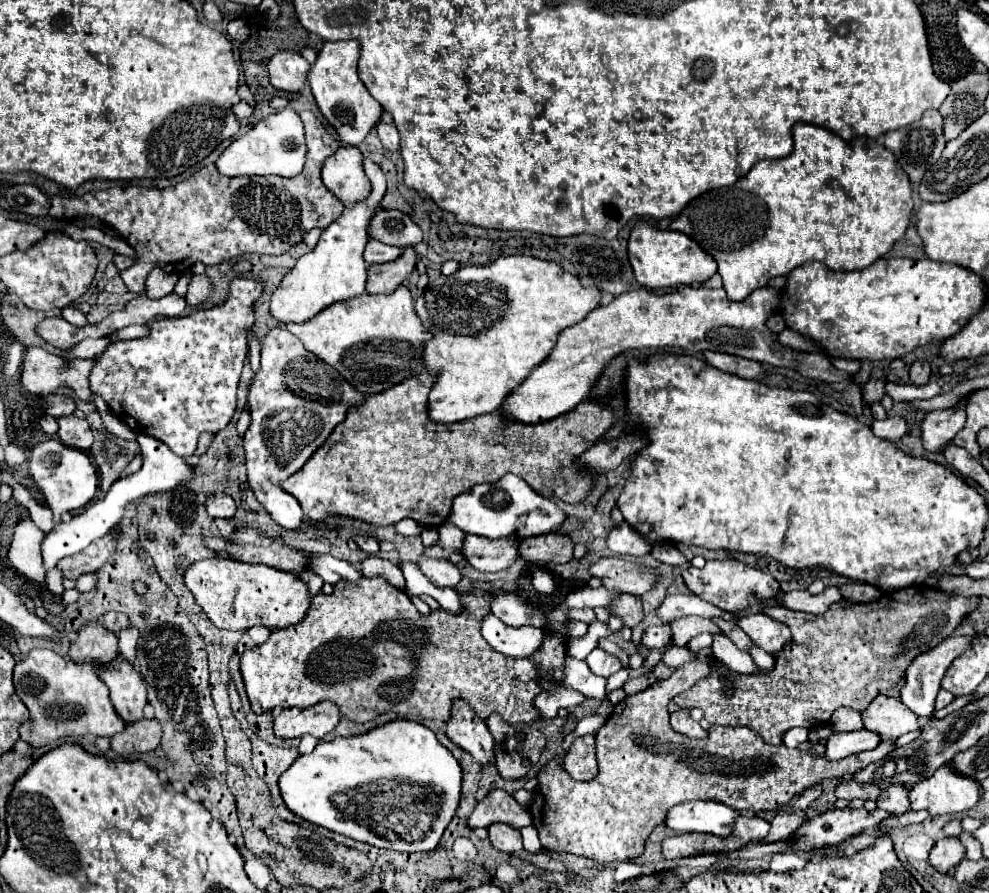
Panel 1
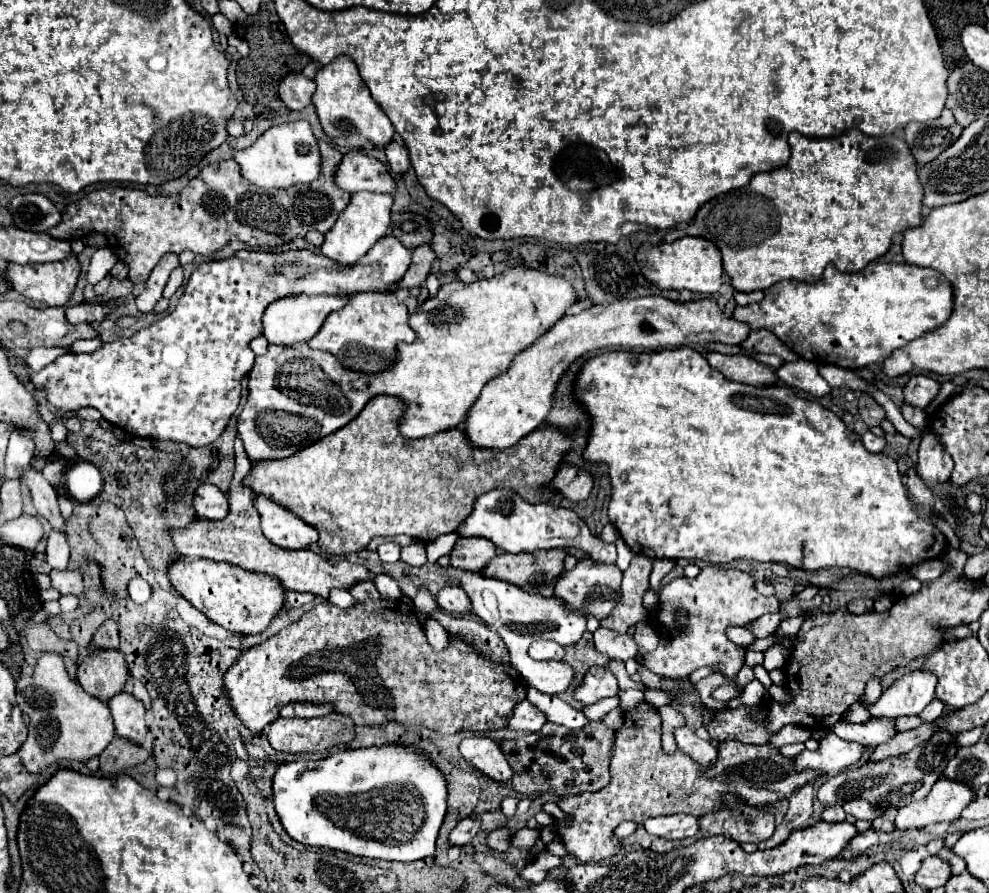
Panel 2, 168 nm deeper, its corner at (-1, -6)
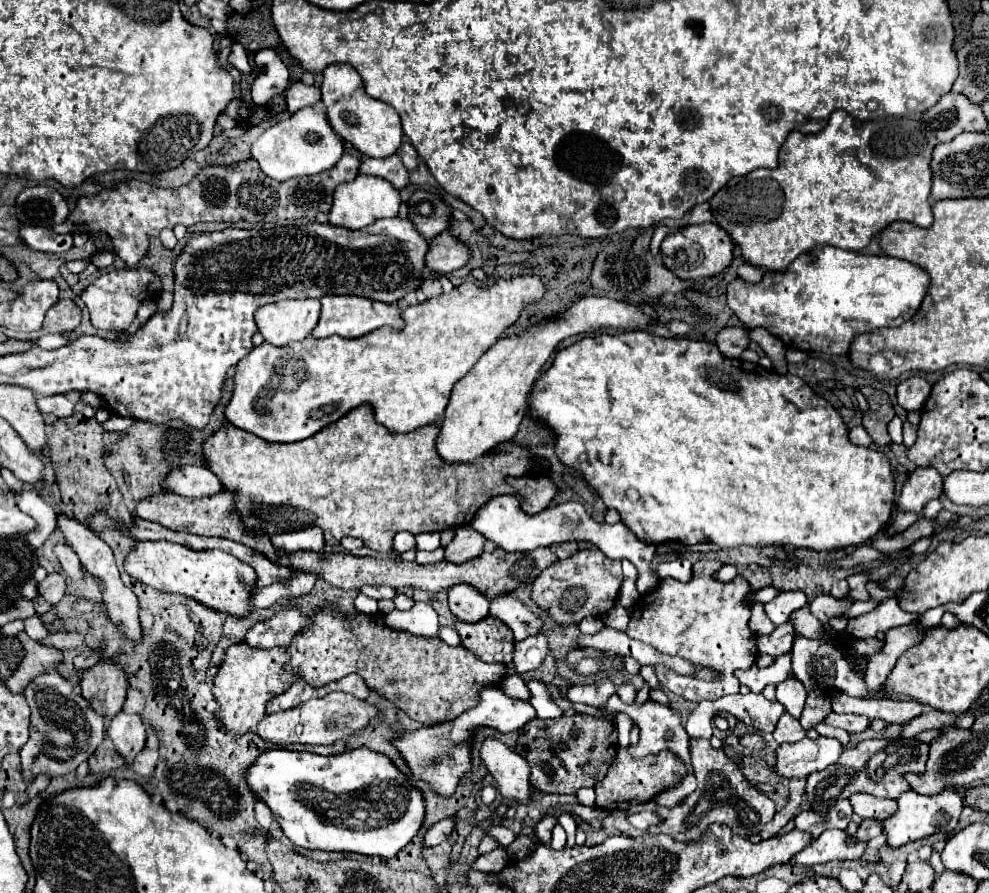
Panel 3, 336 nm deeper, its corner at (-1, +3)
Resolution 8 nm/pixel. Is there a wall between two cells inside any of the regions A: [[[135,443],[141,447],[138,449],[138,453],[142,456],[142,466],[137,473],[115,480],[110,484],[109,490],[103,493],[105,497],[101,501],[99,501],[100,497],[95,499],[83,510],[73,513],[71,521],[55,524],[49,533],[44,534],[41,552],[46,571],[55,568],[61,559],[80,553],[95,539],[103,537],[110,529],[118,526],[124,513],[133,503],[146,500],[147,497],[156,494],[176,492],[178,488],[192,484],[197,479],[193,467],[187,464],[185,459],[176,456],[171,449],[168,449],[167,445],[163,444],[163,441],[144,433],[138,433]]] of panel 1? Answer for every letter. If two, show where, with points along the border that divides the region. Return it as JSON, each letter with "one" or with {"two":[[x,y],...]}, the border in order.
{"A":"one"}

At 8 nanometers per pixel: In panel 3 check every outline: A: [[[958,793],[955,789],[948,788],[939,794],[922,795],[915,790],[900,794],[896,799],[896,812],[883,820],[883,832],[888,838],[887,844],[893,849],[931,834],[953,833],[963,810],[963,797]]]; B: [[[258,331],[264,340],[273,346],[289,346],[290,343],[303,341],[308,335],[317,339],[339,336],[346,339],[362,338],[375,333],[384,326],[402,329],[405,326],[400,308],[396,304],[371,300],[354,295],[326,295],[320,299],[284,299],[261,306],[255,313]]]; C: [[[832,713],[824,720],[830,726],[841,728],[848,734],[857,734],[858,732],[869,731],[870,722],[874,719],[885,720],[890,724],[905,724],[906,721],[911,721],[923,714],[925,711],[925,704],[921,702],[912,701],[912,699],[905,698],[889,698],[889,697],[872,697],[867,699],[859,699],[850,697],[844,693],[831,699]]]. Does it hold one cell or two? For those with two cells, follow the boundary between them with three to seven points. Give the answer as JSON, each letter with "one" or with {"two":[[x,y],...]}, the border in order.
{"A":"one","B":{"two":[[320,299],[319,318],[317,324],[310,332],[311,334]]},"C":{"two":[[833,711],[837,713],[858,713],[871,720]]}}

